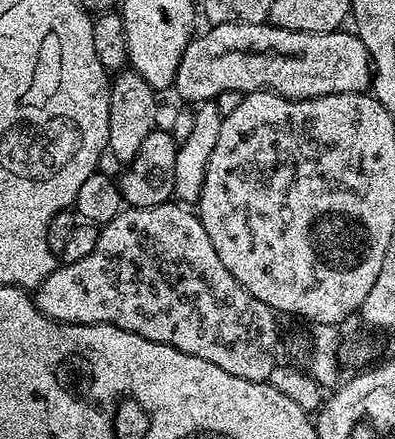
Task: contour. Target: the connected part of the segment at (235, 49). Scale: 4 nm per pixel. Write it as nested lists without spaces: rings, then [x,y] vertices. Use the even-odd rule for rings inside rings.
[[[269,22],[261,24],[215,24],[207,32],[195,35],[180,58],[172,85],[182,100],[191,100],[197,106],[203,100],[215,101],[225,91],[275,92],[289,100],[311,100],[328,94],[366,92],[372,84],[370,55],[357,31],[297,32],[275,28]]]

